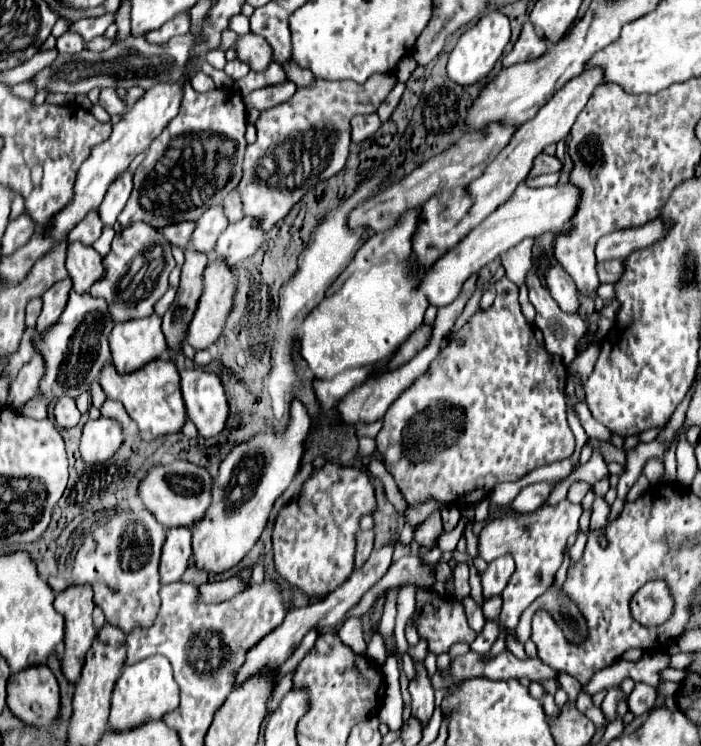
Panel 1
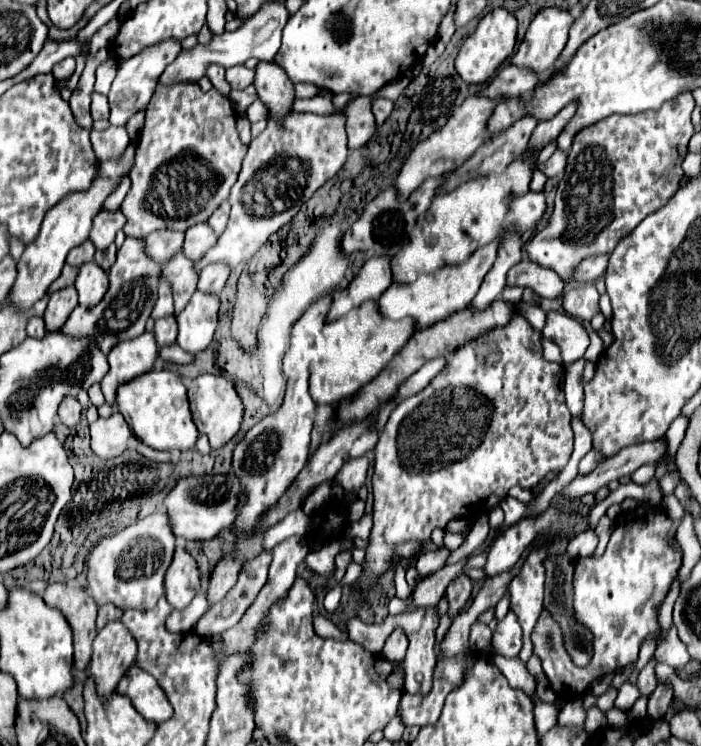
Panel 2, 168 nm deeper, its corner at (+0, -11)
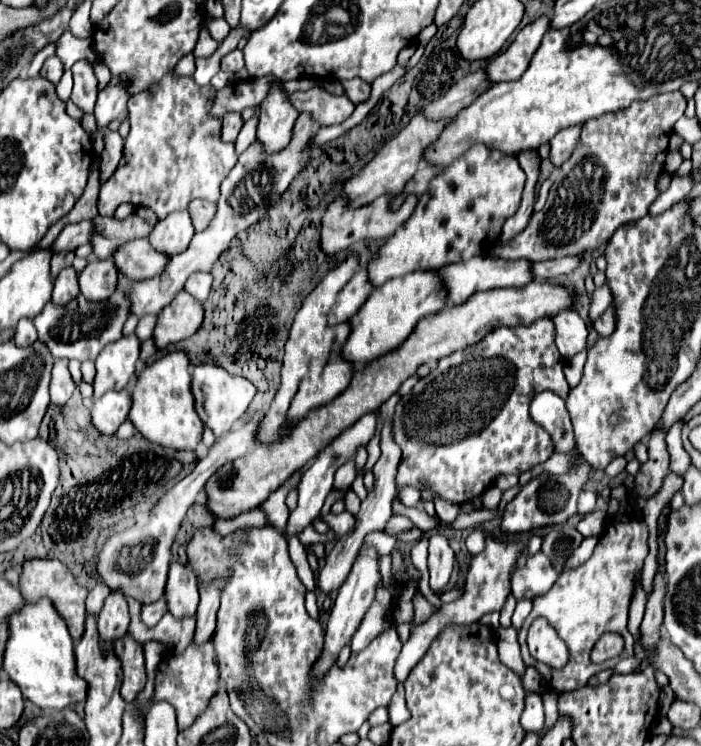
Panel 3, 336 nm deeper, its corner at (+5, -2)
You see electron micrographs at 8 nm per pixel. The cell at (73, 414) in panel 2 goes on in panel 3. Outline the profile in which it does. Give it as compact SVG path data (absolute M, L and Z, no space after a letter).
M57 360L53 366L53 378L51 378L51 404L65 406L75 390L75 382L71 380L71 374L67 370L69 360Z

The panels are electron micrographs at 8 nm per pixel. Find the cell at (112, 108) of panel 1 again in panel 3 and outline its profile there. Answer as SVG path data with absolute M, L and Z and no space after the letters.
M79 60L73 64L71 68L73 72L73 94L71 94L71 100L81 108L85 110L87 114L93 114L95 110L95 102L97 102L97 92L99 92L99 84L97 84L97 78L93 74L93 68L89 62L85 60Z

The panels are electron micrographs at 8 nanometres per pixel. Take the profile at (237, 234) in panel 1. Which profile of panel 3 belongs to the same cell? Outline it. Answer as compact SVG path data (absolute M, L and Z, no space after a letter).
M193 272L187 282L185 282L185 290L195 296L197 300L207 300L209 296L209 290L211 290L211 282L213 282L213 276L211 272Z

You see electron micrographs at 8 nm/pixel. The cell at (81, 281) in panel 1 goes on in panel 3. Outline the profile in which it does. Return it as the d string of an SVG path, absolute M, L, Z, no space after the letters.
M93 258L79 274L79 288L87 300L105 300L117 286L117 268L113 260Z

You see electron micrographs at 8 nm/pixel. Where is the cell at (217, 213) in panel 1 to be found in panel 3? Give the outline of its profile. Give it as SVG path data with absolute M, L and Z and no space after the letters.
M173 212L165 220L157 222L153 232L149 234L149 242L155 250L161 250L165 254L179 254L189 246L193 238L193 220L187 212Z

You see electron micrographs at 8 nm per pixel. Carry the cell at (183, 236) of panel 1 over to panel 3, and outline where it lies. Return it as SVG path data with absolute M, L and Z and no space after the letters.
M137 214L127 216L125 220L97 216L93 222L97 226L97 234L91 240L93 254L95 258L103 258L103 260L111 260L113 252L121 248L125 242L135 238L147 238L149 230L153 230L153 224L139 218Z

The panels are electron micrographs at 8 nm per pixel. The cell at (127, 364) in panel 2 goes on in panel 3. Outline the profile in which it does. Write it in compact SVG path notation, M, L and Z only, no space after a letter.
M135 334L123 336L117 342L111 342L97 356L97 374L93 382L93 398L101 398L109 390L127 388L129 380L137 370L141 340Z

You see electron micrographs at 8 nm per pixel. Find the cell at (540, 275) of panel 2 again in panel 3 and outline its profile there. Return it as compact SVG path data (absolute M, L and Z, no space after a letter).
M473 256L465 262L457 262L457 264L449 264L449 266L441 268L439 274L447 284L447 290L449 290L447 300L451 304L461 304L479 290L525 286L525 282L533 282L533 272L531 272L529 260L505 260L505 258L493 258L493 256Z

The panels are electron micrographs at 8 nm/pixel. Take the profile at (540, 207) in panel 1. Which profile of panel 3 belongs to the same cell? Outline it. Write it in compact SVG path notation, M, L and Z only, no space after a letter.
M409 272L401 278L393 278L385 282L385 286L379 286L371 292L367 302L361 306L361 314L357 312L351 322L351 336L347 344L343 346L345 358L353 362L369 362L373 358L379 358L397 346L403 344L403 340L411 334L415 324L429 314L437 314L447 304L447 290L445 282L437 272Z

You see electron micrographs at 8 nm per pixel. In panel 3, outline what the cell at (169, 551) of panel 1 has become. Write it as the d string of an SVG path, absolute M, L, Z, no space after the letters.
M173 560L169 566L169 578L165 586L165 598L169 612L175 618L193 616L197 612L199 594L197 594L197 576L189 566Z

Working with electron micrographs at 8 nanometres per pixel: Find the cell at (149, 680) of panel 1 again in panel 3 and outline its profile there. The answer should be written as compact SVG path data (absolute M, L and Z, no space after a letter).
M127 634L125 638L115 642L115 654L121 662L123 668L123 686L121 686L121 696L125 702L133 702L139 692L145 688L147 674L145 674L145 662L143 662L143 648L139 642Z

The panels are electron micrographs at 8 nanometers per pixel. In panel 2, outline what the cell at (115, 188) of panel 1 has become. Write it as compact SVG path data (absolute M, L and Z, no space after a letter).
M102 211L92 219L92 229L88 239L94 243L96 249L106 249L114 243L116 233L126 225L126 217L120 211Z

